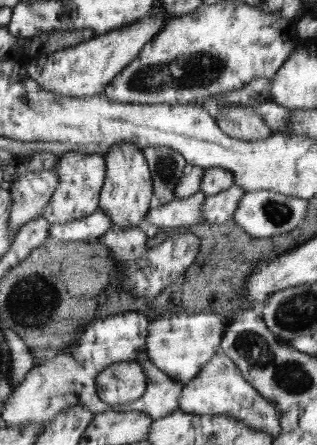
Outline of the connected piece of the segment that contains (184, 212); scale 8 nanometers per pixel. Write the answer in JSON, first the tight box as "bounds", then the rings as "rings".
{"bounds":[145,190,206,229],"rings":[[[199,190],[186,198],[176,199],[163,205],[157,204],[155,208],[151,208],[149,215],[146,216],[145,227],[155,225],[159,229],[165,229],[204,223],[202,207],[206,196]]]}

